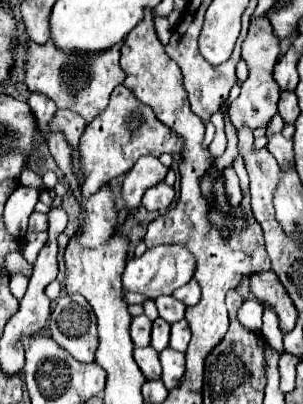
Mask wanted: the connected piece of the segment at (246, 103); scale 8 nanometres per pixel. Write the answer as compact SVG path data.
M265 16L259 18L251 18L251 26L249 26L249 34L241 46L241 58L247 62L249 68L249 78L243 82L241 86L241 94L239 98L235 98L229 106L229 116L231 122L235 124L235 128L241 128L243 124L247 124L251 130L255 128L265 128L267 122L273 118L273 114L277 112L277 100L279 100L279 86L273 80L273 66L279 60L279 40L275 40L273 28L269 24L269 20Z

